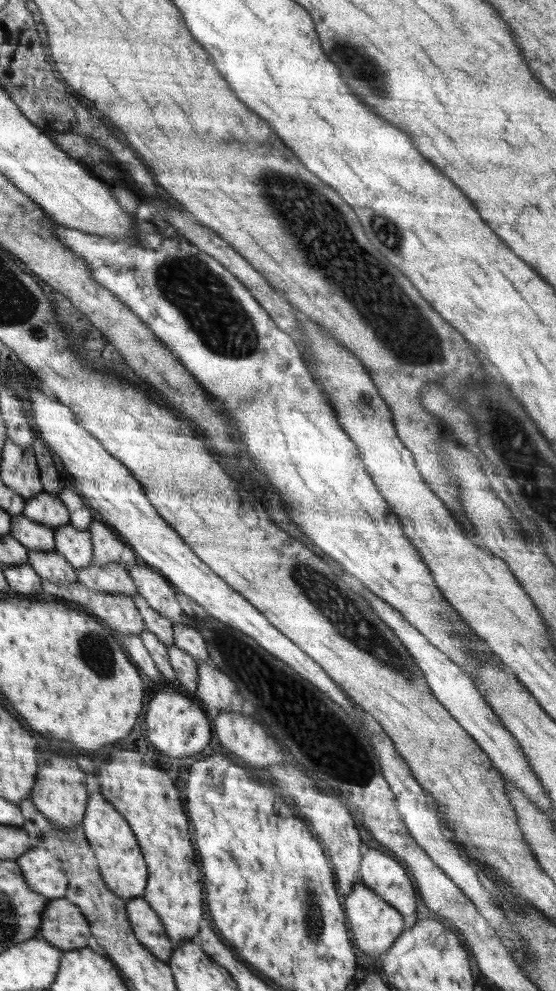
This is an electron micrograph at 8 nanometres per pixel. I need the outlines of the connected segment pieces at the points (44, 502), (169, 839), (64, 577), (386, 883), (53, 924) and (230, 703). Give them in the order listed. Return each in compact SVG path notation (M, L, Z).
M45 491L36 494L34 498L30 498L30 501L26 501L23 513L32 522L50 526L50 530L54 532L60 526L66 526L70 522L69 512L64 502L59 497L50 496Z
M116 752L108 764L102 764L100 768L100 788L102 794L106 794L106 798L110 798L110 802L114 802L114 806L118 806L118 810L122 810L122 814L126 814L126 818L130 818L130 826L134 826L134 834L138 834L138 842L142 842L142 854L146 854L146 862L150 862L150 886L146 886L146 894L142 897L157 912L166 934L170 938L174 948L184 944L184 942L196 941L196 936L202 927L202 914L204 914L204 906L202 906L202 882L200 882L200 864L196 862L196 847L192 840L192 832L190 832L190 824L188 818L184 814L182 802L178 798L178 792L170 780L168 774L164 774L154 760L146 760L146 756L138 754L138 752Z
M57 549L52 552L34 552L28 550L29 564L34 568L41 580L54 584L76 582L77 573L72 565Z
M363 850L359 882L374 890L403 917L416 914L416 896L404 866L380 850Z
M52 899L46 904L38 934L63 952L84 948L90 938L90 925L82 908L62 899Z
M210 658L197 663L197 672L199 682L195 698L205 709L213 714L220 710L242 714L244 698L238 694L230 678L210 664Z

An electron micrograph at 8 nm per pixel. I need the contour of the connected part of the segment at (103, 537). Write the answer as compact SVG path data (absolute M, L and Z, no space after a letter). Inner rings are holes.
M93 520L90 524L89 531L91 542L93 544L93 561L94 566L104 568L110 564L122 564L124 568L130 569L136 566L134 552L124 546L114 534L112 528L103 521Z

